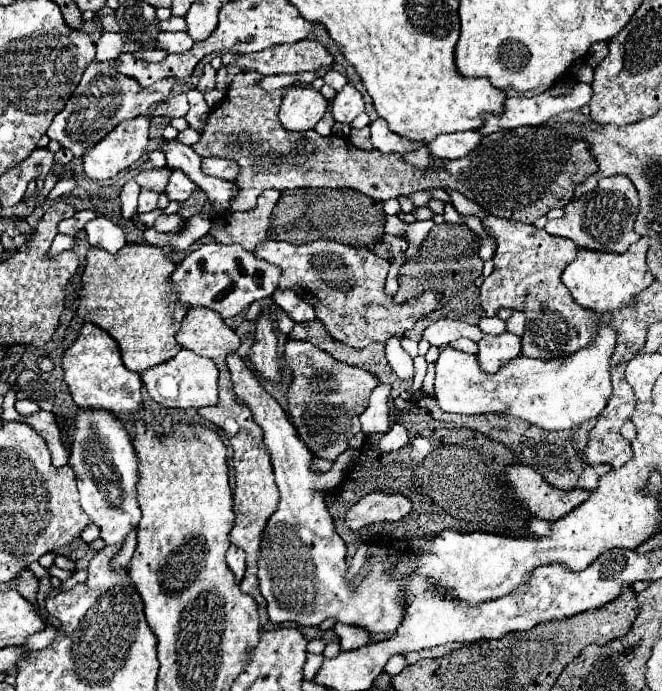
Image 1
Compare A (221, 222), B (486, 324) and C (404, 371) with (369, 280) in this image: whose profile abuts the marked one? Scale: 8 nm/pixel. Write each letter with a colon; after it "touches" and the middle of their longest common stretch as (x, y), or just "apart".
A: touches (258, 243)
B: apart
C: touches (391, 337)

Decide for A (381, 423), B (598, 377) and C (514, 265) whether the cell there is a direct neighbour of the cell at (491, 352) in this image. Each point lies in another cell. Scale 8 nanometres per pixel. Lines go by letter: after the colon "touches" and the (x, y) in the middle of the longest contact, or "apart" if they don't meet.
A: apart
B: touches (497, 370)
C: touches (520, 346)

